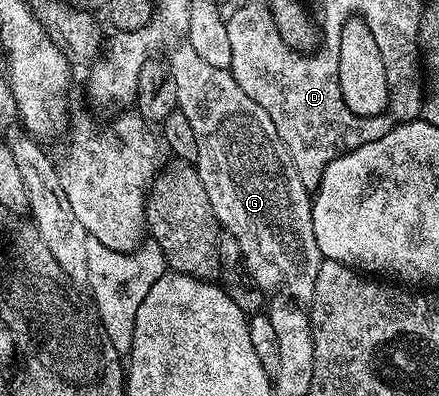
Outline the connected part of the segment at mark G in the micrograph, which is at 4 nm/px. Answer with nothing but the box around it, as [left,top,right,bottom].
[168,41,323,301]

